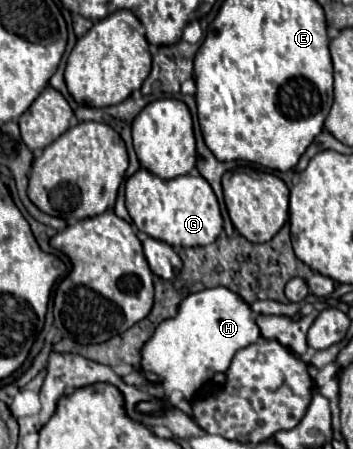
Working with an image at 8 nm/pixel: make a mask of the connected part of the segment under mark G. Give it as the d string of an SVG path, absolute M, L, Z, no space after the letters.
M139 169L125 183L125 205L139 231L147 233L153 239L165 241L171 247L209 245L223 231L217 197L201 175L159 179L147 169Z

